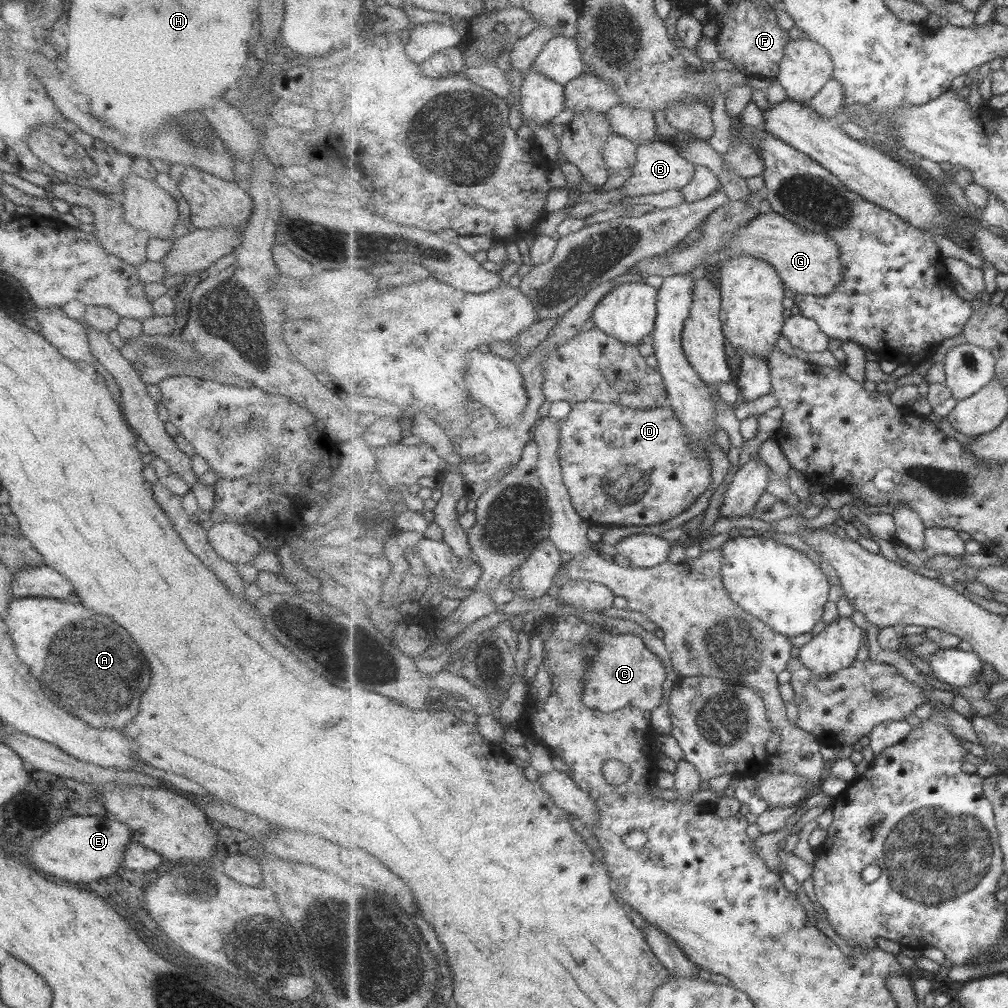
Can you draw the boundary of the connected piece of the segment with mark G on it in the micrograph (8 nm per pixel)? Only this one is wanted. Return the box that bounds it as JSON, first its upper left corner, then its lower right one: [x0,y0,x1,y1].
[701,209,846,295]

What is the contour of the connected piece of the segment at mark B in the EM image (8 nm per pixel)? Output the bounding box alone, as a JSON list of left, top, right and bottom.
[623,141,696,198]

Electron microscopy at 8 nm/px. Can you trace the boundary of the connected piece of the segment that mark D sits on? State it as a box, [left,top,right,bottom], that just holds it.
[557,401,713,527]

